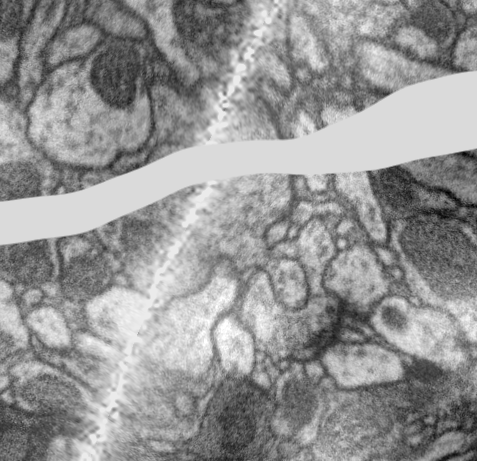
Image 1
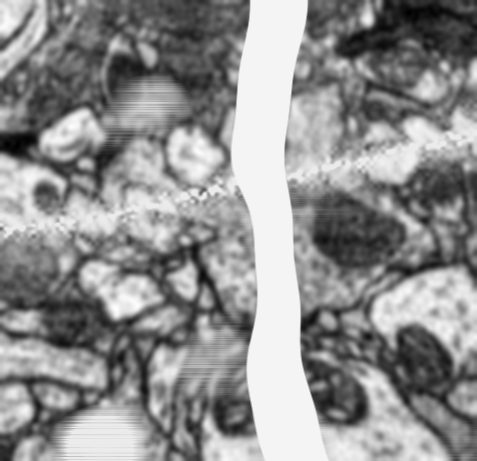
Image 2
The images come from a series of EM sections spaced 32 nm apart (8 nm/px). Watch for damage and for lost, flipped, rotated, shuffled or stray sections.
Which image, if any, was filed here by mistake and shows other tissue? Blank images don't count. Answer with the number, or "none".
none

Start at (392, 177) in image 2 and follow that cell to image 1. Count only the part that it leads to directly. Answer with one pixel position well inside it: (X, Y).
(116, 314)

